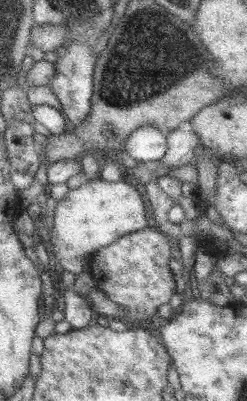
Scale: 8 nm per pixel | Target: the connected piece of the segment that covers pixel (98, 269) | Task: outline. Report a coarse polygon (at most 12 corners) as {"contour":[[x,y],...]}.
{"contour":[[145,227],[89,258],[97,289],[150,319],[179,290],[169,238]]}

